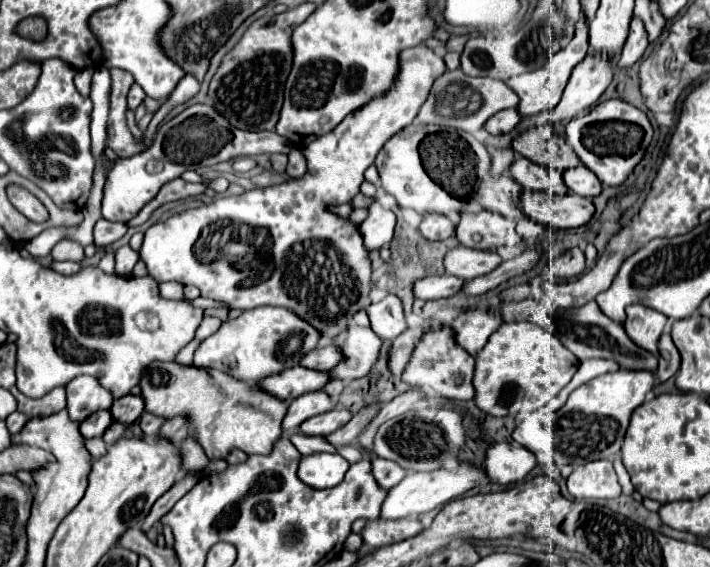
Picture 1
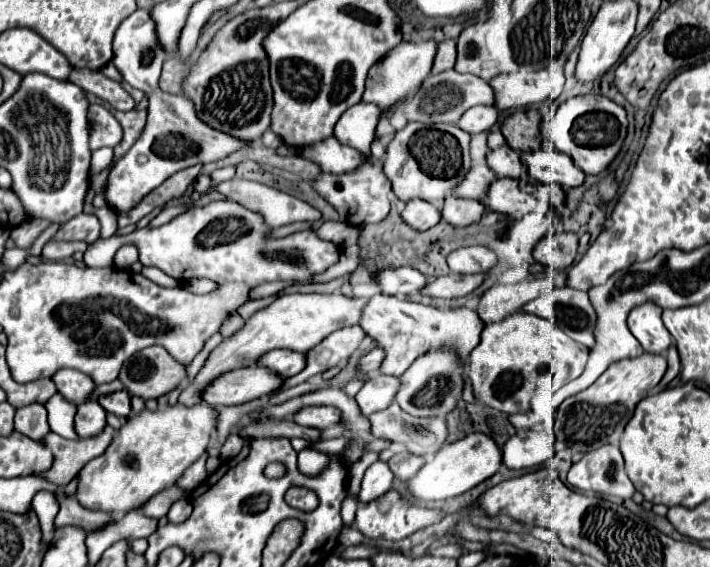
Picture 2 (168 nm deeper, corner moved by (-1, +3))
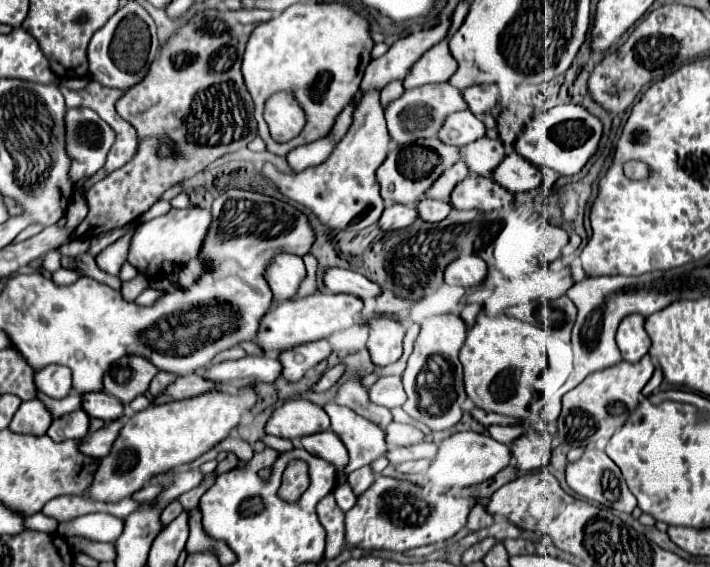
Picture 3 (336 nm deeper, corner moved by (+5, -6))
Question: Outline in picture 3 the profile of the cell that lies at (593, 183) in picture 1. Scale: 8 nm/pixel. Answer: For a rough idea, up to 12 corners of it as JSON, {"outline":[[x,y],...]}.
{"outline":[[509,151],[493,179],[511,193],[545,185],[553,191],[559,175],[533,167]]}

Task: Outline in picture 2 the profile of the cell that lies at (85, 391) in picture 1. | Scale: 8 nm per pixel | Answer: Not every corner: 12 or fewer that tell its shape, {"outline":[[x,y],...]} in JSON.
{"outline":[[73,368],[51,378],[67,400],[87,402],[93,380]]}

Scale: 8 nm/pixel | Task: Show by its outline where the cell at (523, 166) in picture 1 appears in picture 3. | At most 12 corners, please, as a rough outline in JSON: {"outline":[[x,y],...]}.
{"outline":[[481,137],[465,147],[471,173],[491,177],[505,157],[501,141]]}

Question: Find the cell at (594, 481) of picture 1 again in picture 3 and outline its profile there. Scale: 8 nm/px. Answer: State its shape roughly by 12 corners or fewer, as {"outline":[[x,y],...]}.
{"outline":[[605,451],[567,465],[567,485],[583,499],[631,513],[635,495]]}

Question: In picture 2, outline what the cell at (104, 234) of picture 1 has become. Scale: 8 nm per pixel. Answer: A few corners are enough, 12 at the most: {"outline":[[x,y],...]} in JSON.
{"outline":[[79,214],[59,226],[51,240],[99,238],[99,220]]}

